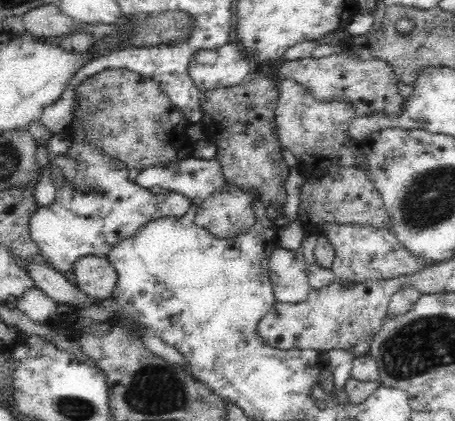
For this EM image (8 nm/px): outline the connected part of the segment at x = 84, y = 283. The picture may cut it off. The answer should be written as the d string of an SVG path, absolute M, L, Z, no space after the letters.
M81 257L70 274L74 275L75 284L91 300L108 299L115 290L116 271L105 257Z

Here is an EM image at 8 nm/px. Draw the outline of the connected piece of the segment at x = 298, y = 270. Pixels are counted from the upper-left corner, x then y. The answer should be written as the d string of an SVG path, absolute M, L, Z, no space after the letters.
M278 246L272 251L269 272L276 302L294 304L307 297L312 285L306 268L301 249L288 250Z

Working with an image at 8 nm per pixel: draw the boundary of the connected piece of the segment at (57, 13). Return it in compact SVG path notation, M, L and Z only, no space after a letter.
M58 3L39 6L22 16L26 32L33 37L43 39L62 37L72 32L77 25L75 19L63 13Z

